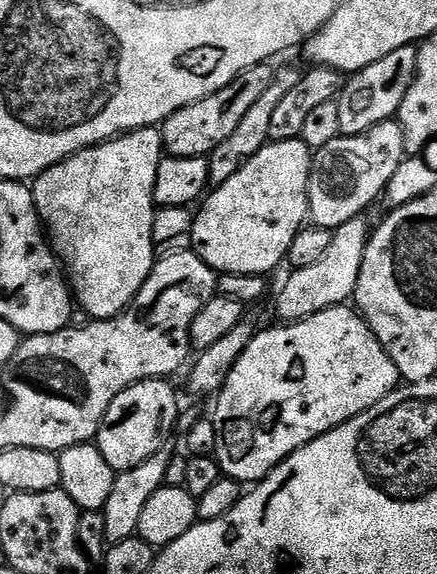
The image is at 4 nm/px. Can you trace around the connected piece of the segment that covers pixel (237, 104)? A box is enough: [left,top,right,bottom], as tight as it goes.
[160,64,274,158]

